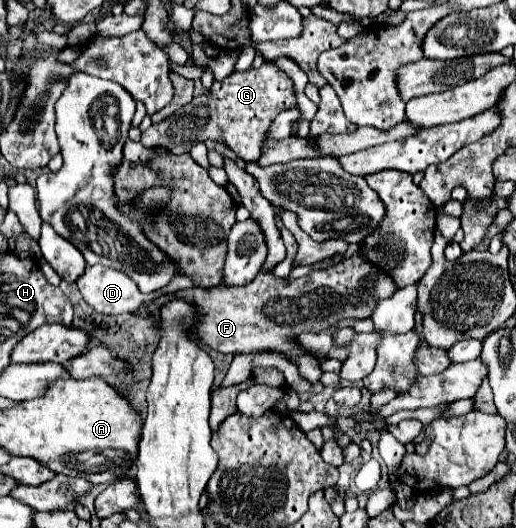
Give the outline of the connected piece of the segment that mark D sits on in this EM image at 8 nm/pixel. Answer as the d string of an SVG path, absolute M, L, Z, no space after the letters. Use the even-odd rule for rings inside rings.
M87 266L77 278L77 286L85 302L101 314L129 314L163 296L159 290L143 294L127 274L107 266Z

